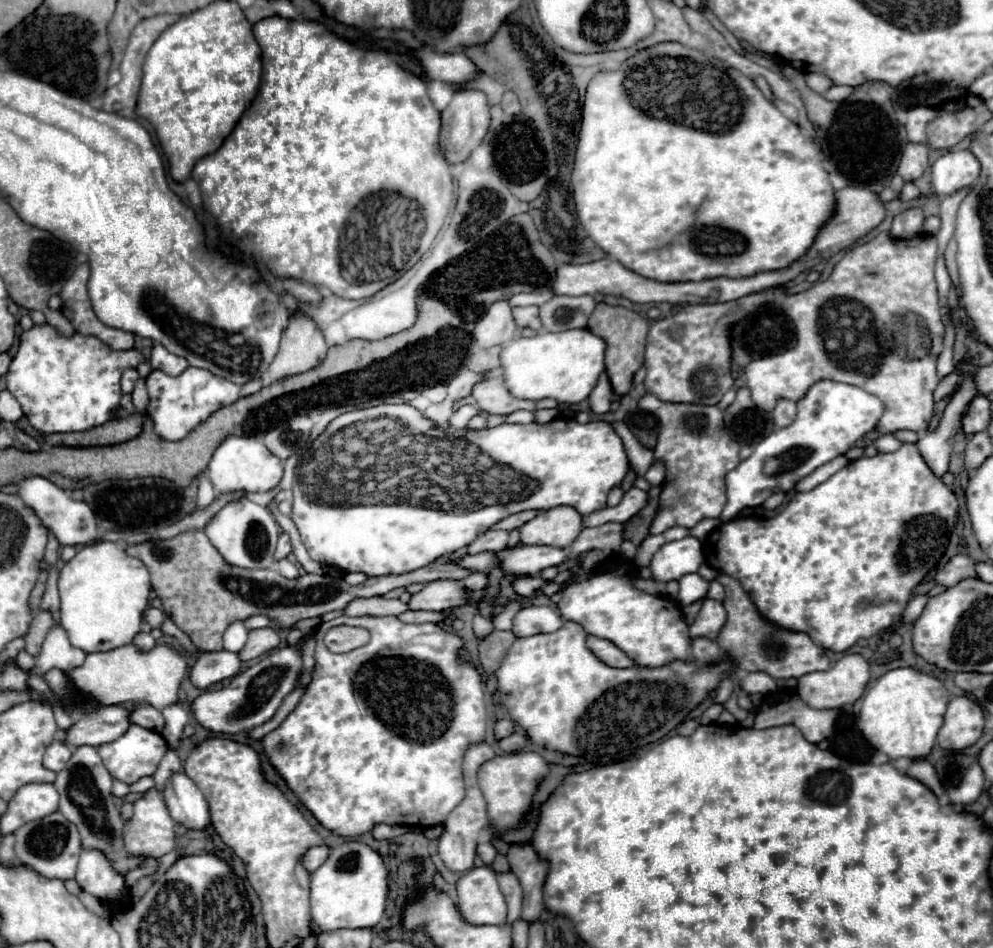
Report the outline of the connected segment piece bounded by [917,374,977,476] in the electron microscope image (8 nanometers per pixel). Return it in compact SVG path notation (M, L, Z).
M965 374L959 392L947 404L937 428L923 432L917 442L917 448L923 456L923 460L935 472L935 476L943 476L949 468L953 438L961 428L961 416L963 416L967 404L971 402L971 398L975 394L977 392L975 392L975 388L971 388L971 380L967 380L967 374Z

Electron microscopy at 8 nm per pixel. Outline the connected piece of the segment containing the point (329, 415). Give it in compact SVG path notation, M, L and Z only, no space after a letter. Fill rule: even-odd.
M351 405L327 406L327 408L313 408L313 410L310 410L309 416L314 421L310 442L313 442L317 436L325 431L331 420L349 411L351 411Z

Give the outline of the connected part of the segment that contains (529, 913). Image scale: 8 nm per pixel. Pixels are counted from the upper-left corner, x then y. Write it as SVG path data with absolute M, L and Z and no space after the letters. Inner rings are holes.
M513 844L507 852L507 860L523 886L521 920L533 924L543 912L543 882L547 876L547 864L537 858L529 844Z

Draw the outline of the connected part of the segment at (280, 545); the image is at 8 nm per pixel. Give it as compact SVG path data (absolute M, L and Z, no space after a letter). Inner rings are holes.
M281 534L279 536L279 542L277 542L277 548L275 548L275 554L273 554L273 558L275 558L275 562L279 562L279 560L283 560L287 554L291 552L291 544L289 544L289 536L287 534Z

